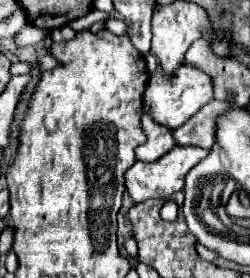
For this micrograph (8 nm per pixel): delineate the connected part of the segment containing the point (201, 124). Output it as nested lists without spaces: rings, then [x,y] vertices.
[[[228,101],[208,103],[196,117],[186,121],[180,129],[174,129],[174,139],[178,145],[198,145],[212,147],[216,143],[216,119],[232,109]]]

